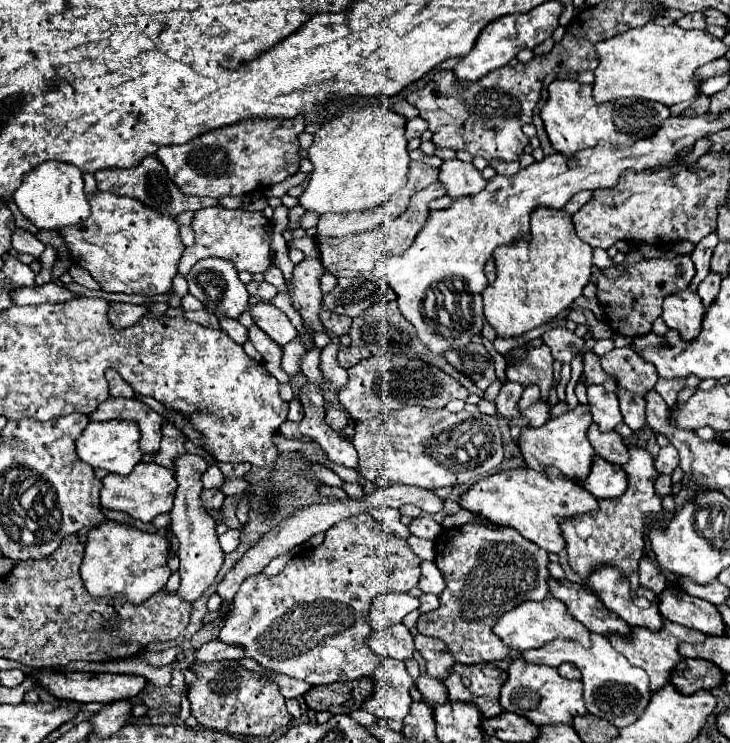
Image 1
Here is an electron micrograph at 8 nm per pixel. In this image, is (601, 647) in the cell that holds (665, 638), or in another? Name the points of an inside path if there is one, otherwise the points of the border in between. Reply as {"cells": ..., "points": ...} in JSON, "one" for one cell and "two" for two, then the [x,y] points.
{"cells":"two","points":[[608,637],[618,653],[624,655],[632,665],[641,667],[646,671],[650,678],[650,689],[653,692]]}

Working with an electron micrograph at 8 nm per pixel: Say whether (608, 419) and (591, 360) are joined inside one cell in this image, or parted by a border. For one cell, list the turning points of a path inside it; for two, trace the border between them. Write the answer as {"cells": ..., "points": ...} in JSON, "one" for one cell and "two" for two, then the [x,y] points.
{"cells":"two","points":[[587,388],[594,385],[601,385],[608,393],[617,392]]}

